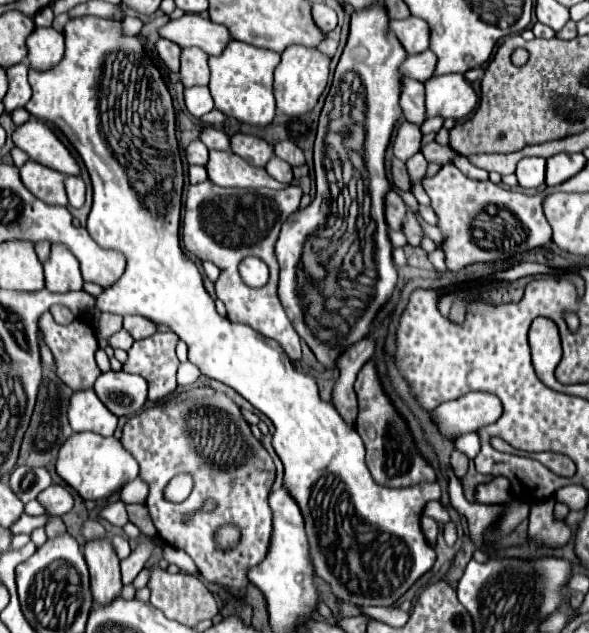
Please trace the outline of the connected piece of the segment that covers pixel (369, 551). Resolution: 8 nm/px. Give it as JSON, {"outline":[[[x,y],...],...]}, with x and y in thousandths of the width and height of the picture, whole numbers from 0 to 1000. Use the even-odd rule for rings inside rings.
{"outline":[[[141,25],[141,28],[124,28],[124,32],[117,32],[114,38],[110,38],[107,54],[110,54],[110,88],[107,88],[107,95],[97,101],[97,104],[90,104],[87,111],[56,111],[56,107],[49,107],[49,130],[53,130],[53,136],[56,136],[56,152],[53,152],[53,158],[42,164],[42,171],[46,171],[46,177],[53,180],[53,183],[59,183],[59,186],[66,186],[66,190],[76,190],[76,193],[87,193],[87,196],[93,196],[110,215],[114,215],[114,221],[124,227],[124,234],[134,240],[134,246],[138,246],[138,253],[144,256],[144,265],[148,265],[148,272],[151,272],[151,278],[154,278],[154,291],[158,291],[158,325],[154,325],[154,335],[151,335],[151,348],[148,348],[148,363],[151,363],[151,370],[154,370],[154,376],[171,389],[171,392],[185,392],[185,395],[199,395],[199,398],[205,398],[205,401],[212,401],[212,408],[216,408],[216,423],[212,423],[212,433],[209,433],[209,439],[202,439],[188,455],[178,455],[175,458],[175,464],[171,468],[165,468],[165,487],[171,490],[171,493],[188,493],[188,496],[202,496],[202,499],[219,499],[219,496],[233,496],[233,499],[246,499],[250,506],[256,506],[256,509],[263,509],[263,512],[273,512],[273,515],[284,515],[287,521],[294,521],[317,547],[321,547],[321,572],[324,575],[331,575],[338,585],[341,585],[341,591],[348,591],[348,594],[355,594],[355,597],[362,597],[362,600],[372,600],[372,603],[379,603],[379,607],[385,607],[385,610],[392,610],[396,616],[402,616],[419,635],[426,635],[440,651],[447,651],[453,660],[460,660],[460,667],[467,670],[467,686],[463,686],[463,708],[467,708],[467,714],[470,714],[470,720],[477,724],[477,730],[480,730],[480,736],[484,736],[484,755],[480,755],[480,765],[484,765],[484,771],[494,777],[494,784],[504,790],[504,796],[508,796],[508,803],[511,803],[511,809],[514,809],[514,818],[518,818],[518,834],[521,834],[521,847],[525,847],[525,863],[528,863],[528,882],[531,882],[531,894],[535,894],[535,904],[538,904],[538,910],[545,910],[555,923],[562,923],[562,929],[565,929],[565,938],[572,942],[572,945],[579,945],[582,951],[593,951],[593,954],[603,954],[603,957],[667,957],[671,954],[671,948],[677,948],[694,929],[698,929],[698,923],[711,913],[711,910],[718,910],[735,891],[739,891],[739,869],[728,863],[728,856],[722,853],[722,847],[715,844],[715,812],[718,812],[718,803],[722,803],[722,796],[728,793],[728,790],[745,790],[749,787],[749,765],[745,765],[745,758],[739,758],[739,761],[715,761],[715,765],[708,765],[708,768],[691,768],[691,771],[681,771],[681,774],[667,774],[667,771],[654,771],[654,768],[643,768],[637,758],[633,758],[633,752],[626,749],[626,739],[623,739],[623,730],[620,730],[620,705],[616,705],[616,695],[613,695],[613,689],[606,686],[606,679],[603,679],[603,673],[599,670],[589,670],[586,664],[582,664],[582,657],[572,651],[572,645],[562,638],[562,635],[548,635],[545,629],[542,629],[542,616],[538,616],[538,607],[535,607],[535,600],[531,600],[531,594],[525,594],[525,591],[514,591],[514,588],[508,588],[508,585],[501,585],[497,581],[497,575],[494,575],[494,569],[491,569],[491,562],[480,556],[480,550],[470,543],[470,540],[463,540],[463,537],[457,537],[457,534],[450,534],[450,531],[443,531],[440,524],[433,524],[433,521],[426,521],[423,515],[416,515],[416,512],[396,512],[392,506],[385,506],[385,502],[379,502],[379,499],[372,499],[368,496],[368,490],[365,490],[365,477],[362,477],[362,471],[351,464],[351,458],[345,455],[345,439],[341,439],[341,433],[338,433],[338,427],[334,427],[334,420],[317,408],[317,401],[311,398],[311,392],[307,392],[307,385],[304,385],[304,354],[307,354],[307,306],[311,306],[311,259],[307,259],[307,243],[304,243],[304,227],[301,227],[301,215],[297,215],[297,171],[294,171],[294,155],[290,155],[290,148],[287,148],[287,139],[284,139],[284,133],[280,133],[280,126],[277,126],[277,117],[270,114],[270,107],[260,101],[260,92],[250,85],[250,79],[246,79],[246,63],[239,60],[239,57],[216,57],[212,51],[209,51],[209,38],[205,35],[195,35],[195,32],[178,32],[178,28],[165,28],[165,25]],[[178,98],[185,98],[185,133],[182,133],[182,123],[178,123]],[[246,133],[256,133],[256,142],[263,142],[270,152],[273,152],[273,158],[277,158],[277,167],[273,167],[273,158],[270,158],[270,152],[263,148],[263,145],[256,145],[256,142],[250,142],[250,145],[243,145],[243,158],[239,158],[239,152],[236,152],[236,158],[216,158],[216,161],[185,161],[185,193],[192,193],[192,196],[185,196],[185,199],[192,199],[192,202],[185,202],[188,205],[188,215],[182,215],[185,218],[185,224],[178,224],[178,212],[171,212],[171,174],[165,174],[165,167],[168,167],[168,155],[171,155],[171,148],[175,145],[182,145],[182,136],[185,136],[185,148],[222,148],[226,142],[233,145],[233,136],[246,136]]]}

